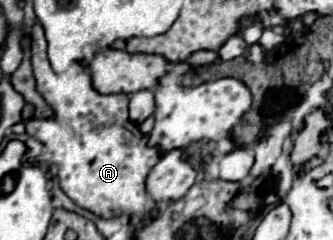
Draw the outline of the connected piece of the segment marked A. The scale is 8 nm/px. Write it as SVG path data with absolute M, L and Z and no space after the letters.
M35 24L31 28L31 64L37 82L37 92L45 98L49 108L53 110L53 118L33 118L27 122L27 134L39 140L45 148L37 162L55 164L59 170L61 190L81 208L87 208L103 218L119 216L127 212L129 216L141 214L147 202L145 180L153 166L159 162L159 152L153 146L147 146L149 134L141 134L139 124L129 120L129 96L127 94L109 94L103 96L93 90L89 68L81 62L73 62L65 74L55 74L47 60L47 38L43 34L43 26Z

